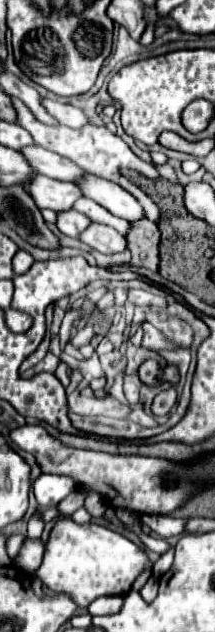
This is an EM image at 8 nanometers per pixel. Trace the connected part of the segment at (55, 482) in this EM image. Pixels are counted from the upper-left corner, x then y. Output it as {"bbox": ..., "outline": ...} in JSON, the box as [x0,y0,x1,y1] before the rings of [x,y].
{"bbox":[34,474,76,508],"outline":[[[40,474],[38,480],[34,482],[34,496],[40,508],[56,506],[74,490],[76,490],[76,482],[72,478],[58,476],[58,474]]]}

